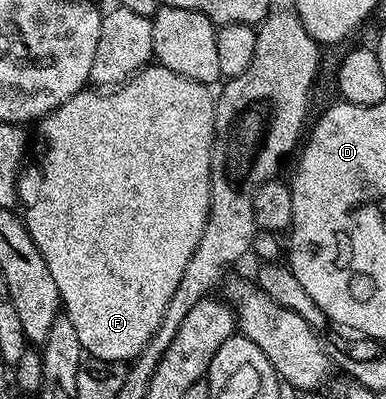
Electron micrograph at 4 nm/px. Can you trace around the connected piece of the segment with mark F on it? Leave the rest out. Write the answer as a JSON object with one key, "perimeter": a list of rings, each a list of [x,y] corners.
{"perimeter":[[[159,66],[144,67],[135,75],[129,77],[128,80],[125,80],[123,84],[113,87],[111,90],[92,91],[94,92],[85,90],[74,94],[74,98],[62,102],[62,106],[58,106],[50,115],[39,121],[38,128],[40,128],[40,136],[44,139],[44,169],[40,172],[40,200],[34,201],[33,204],[29,206],[28,213],[23,213],[22,219],[25,226],[28,227],[30,238],[34,238],[34,246],[38,246],[38,250],[50,270],[50,275],[54,278],[54,286],[58,286],[63,315],[68,316],[70,322],[74,322],[74,331],[78,333],[78,342],[82,342],[85,353],[93,360],[130,362],[140,353],[142,346],[146,346],[146,342],[150,342],[150,334],[154,334],[154,330],[158,330],[158,322],[162,322],[162,318],[166,314],[166,306],[170,303],[170,298],[174,295],[174,289],[177,288],[179,280],[182,279],[182,274],[186,270],[186,262],[190,262],[190,258],[202,238],[204,227],[208,221],[210,186],[212,185],[212,143],[216,137],[216,102],[214,92],[212,92],[213,89],[209,87],[209,85],[199,84],[190,78],[182,78],[182,74],[174,74],[174,70],[166,70]]]}

